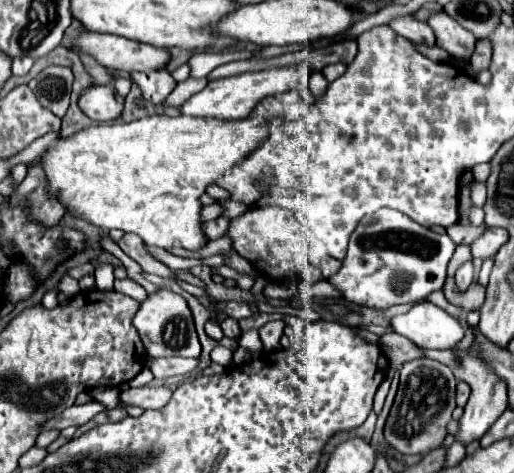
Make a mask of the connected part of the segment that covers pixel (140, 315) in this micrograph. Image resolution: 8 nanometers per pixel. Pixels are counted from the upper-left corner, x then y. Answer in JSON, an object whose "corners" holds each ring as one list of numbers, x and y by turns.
{"corners":[[172,290,148,294,148,298,140,302,138,312,132,318,132,326,138,330,148,356,200,356,200,342,188,302]]}

